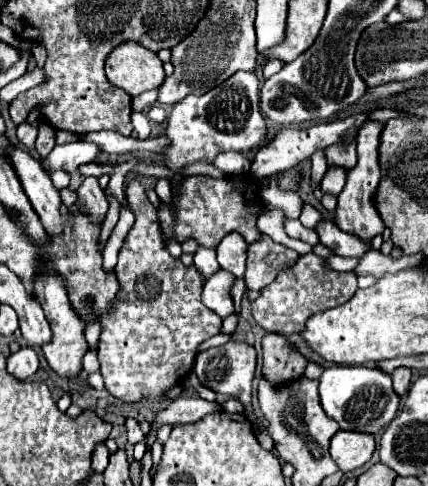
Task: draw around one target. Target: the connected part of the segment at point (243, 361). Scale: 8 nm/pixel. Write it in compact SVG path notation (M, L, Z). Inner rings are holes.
M229 341L221 347L211 347L207 351L201 351L195 359L193 371L197 373L201 385L213 389L215 393L223 393L227 397L235 397L243 403L245 413L253 413L251 407L251 381L255 375L255 349L249 343L235 343Z

